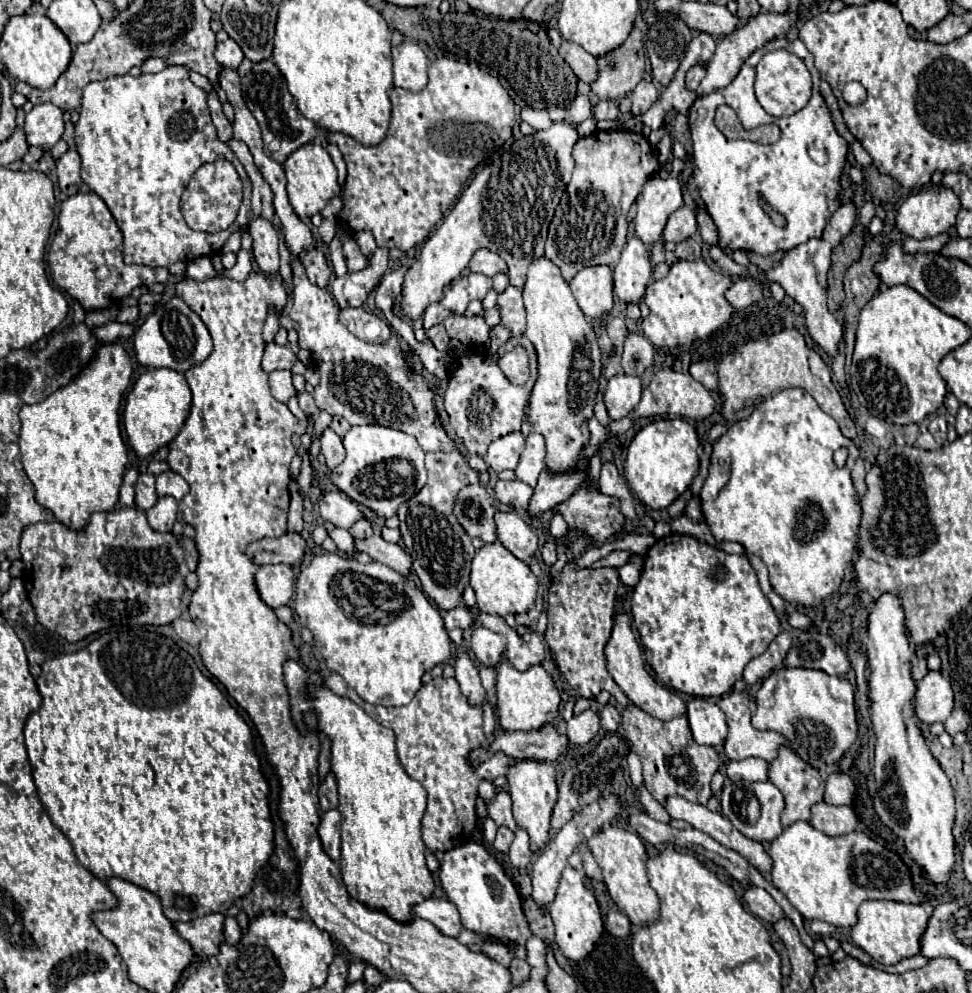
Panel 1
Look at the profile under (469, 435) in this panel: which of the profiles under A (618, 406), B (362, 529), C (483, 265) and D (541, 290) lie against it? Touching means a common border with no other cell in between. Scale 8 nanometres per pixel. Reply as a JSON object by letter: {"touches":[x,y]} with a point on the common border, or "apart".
{"A":"apart","B":"apart","C":"apart","D":{"touches":[537,371]}}

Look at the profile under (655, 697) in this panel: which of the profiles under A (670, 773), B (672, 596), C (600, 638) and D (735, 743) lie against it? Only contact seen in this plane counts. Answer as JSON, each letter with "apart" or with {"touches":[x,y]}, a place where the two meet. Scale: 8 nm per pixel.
{"A":{"touches":[653,715]},"B":{"touches":[643,655]},"C":{"touches":[606,666]},"D":"apart"}

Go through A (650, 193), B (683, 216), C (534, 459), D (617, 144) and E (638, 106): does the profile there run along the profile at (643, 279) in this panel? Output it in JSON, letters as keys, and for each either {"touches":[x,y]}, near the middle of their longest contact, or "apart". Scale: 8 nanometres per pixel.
{"A":{"touches":[642,241]},"B":"apart","C":"apart","D":{"touches":[620,254]},"E":"apart"}

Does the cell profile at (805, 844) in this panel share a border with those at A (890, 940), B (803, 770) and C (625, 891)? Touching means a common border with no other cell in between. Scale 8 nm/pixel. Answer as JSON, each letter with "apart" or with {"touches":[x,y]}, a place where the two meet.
{"A":{"touches":[873,899]},"B":{"touches":[796,821]},"C":"apart"}

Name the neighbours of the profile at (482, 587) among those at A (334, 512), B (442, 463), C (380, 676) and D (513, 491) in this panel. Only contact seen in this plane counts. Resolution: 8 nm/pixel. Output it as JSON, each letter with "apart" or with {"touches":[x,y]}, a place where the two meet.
{"A":"apart","B":{"touches":[470,567]},"C":"apart","D":"apart"}

